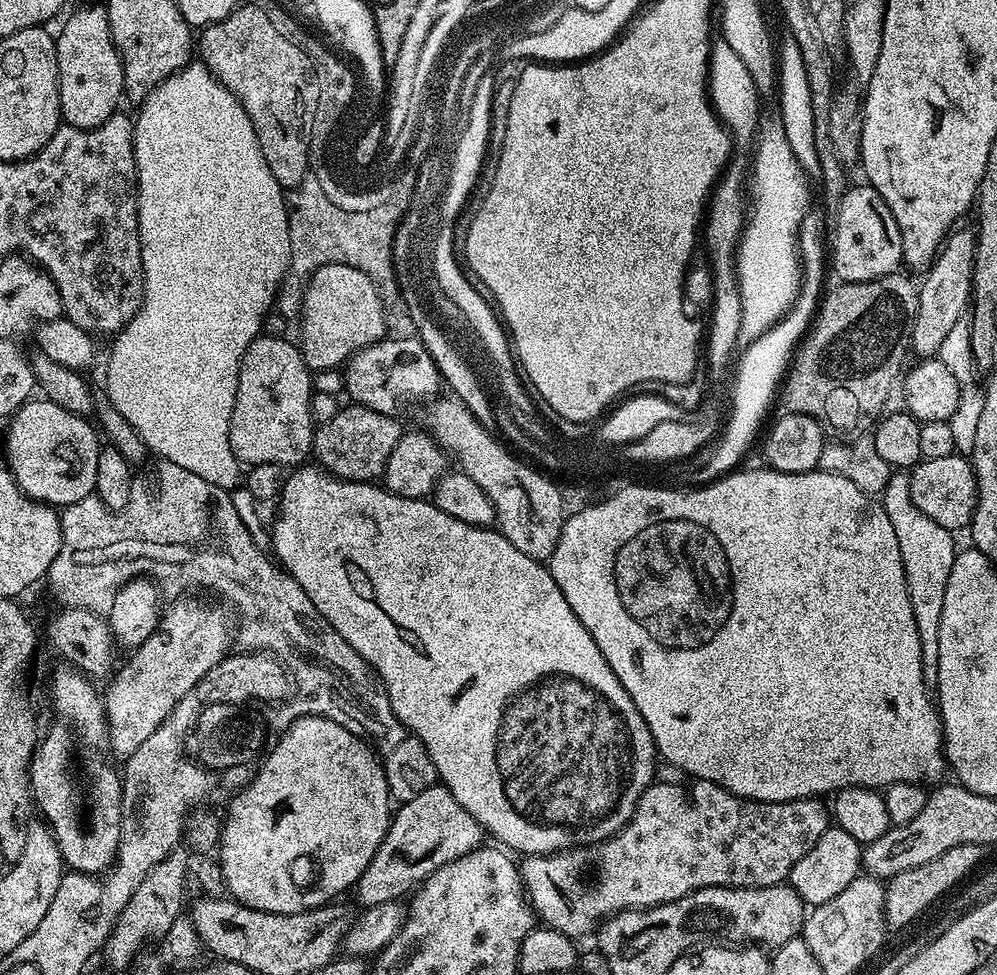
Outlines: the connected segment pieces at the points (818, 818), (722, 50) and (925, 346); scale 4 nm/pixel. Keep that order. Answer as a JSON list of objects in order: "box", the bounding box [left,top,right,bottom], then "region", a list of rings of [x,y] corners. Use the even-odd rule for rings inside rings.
[{"box":[519,779,830,938],"region":[[[693,779],[691,783],[684,783],[682,785],[664,785],[657,782],[653,782],[652,785],[647,788],[645,792],[640,795],[640,801],[636,803],[636,813],[633,814],[632,819],[628,821],[628,825],[621,830],[621,832],[616,833],[615,836],[609,838],[609,840],[603,840],[601,844],[589,844],[587,846],[581,846],[579,848],[573,848],[566,852],[557,852],[550,856],[524,856],[522,863],[519,865],[520,878],[524,882],[524,890],[528,897],[528,902],[532,906],[532,911],[537,917],[540,916],[547,927],[558,930],[562,934],[573,938],[581,938],[589,932],[589,934],[595,933],[597,931],[598,925],[605,918],[610,916],[615,916],[618,912],[625,912],[628,908],[653,908],[659,904],[665,904],[666,902],[674,902],[678,898],[682,898],[686,894],[690,894],[694,890],[702,890],[703,888],[765,888],[766,886],[774,886],[775,884],[783,884],[788,879],[790,870],[794,870],[794,862],[799,862],[803,856],[806,855],[810,850],[810,846],[814,846],[814,842],[818,842],[818,838],[822,838],[822,834],[830,827],[830,812],[826,807],[824,809],[825,801],[820,798],[809,798],[806,800],[791,800],[790,802],[762,802],[761,800],[747,800],[741,796],[735,796],[730,790],[726,790],[722,786],[717,784],[711,784],[705,780]]]},{"box":[708,38,761,149],"region":[[[716,38],[708,49],[708,99],[716,116],[724,123],[732,143],[737,149],[744,148],[755,141],[760,131],[761,97],[750,70],[746,70],[746,62],[738,58],[738,54],[728,41]]]},{"box":[910,227,976,358],"region":[[[957,227],[948,233],[940,251],[936,254],[936,261],[927,272],[923,273],[919,281],[916,297],[918,310],[916,321],[912,327],[912,342],[910,345],[917,357],[932,358],[937,355],[945,340],[946,334],[954,330],[958,321],[965,319],[972,299],[972,271],[974,270],[974,254],[976,253],[976,233],[971,227]]]}]

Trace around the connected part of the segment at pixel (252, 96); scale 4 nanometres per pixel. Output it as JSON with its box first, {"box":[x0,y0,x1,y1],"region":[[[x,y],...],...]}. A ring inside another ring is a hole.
{"box":[198,8,316,190],"region":[[[253,8],[234,9],[226,18],[207,25],[198,36],[198,56],[205,68],[212,71],[218,83],[226,86],[242,102],[246,114],[256,131],[257,145],[260,147],[262,159],[270,166],[270,174],[279,182],[281,188],[291,190],[302,183],[307,170],[310,142],[307,139],[312,108],[315,108],[316,87],[310,78],[309,63],[304,56],[287,40],[277,35],[272,28],[275,19],[265,19]]]}

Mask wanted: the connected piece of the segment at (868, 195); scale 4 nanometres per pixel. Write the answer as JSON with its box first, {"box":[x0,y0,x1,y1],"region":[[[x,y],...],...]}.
{"box":[830,182,904,284],"region":[[[860,182],[860,185],[849,187],[848,193],[842,198],[840,205],[834,209],[834,216],[836,216],[836,233],[831,233],[830,236],[830,272],[837,277],[837,281],[853,284],[854,282],[870,282],[874,278],[882,278],[883,276],[889,276],[895,272],[900,272],[902,265],[904,264],[904,251],[902,250],[902,234],[900,233],[900,227],[898,222],[894,218],[894,214],[890,210],[890,206],[886,206],[886,202],[882,202],[882,194],[878,194],[878,190],[874,190],[871,184],[867,182]]]}

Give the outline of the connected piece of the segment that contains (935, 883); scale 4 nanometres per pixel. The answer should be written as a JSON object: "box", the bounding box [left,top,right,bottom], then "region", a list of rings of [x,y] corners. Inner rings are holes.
{"box":[884,844,981,929],"region":[[[959,844],[954,846],[954,850],[946,850],[946,854],[938,854],[938,858],[934,858],[930,862],[926,862],[926,866],[914,866],[914,870],[906,870],[902,874],[893,876],[887,881],[884,889],[884,923],[889,929],[904,928],[911,922],[915,916],[920,916],[943,892],[948,892],[976,863],[980,860],[981,845],[978,844]]]}

